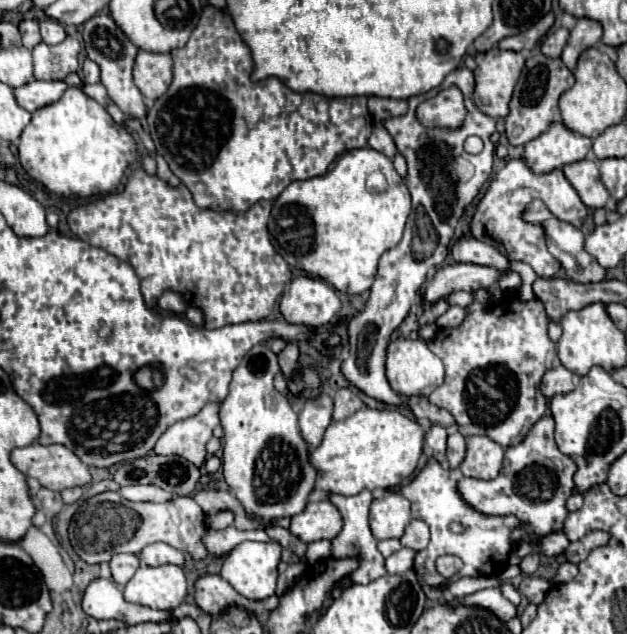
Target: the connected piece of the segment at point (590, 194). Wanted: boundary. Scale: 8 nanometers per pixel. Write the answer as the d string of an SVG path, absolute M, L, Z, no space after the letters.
M586 158L580 162L568 164L562 172L588 208L592 210L602 208L608 202L608 190L600 180L600 170L596 160Z

